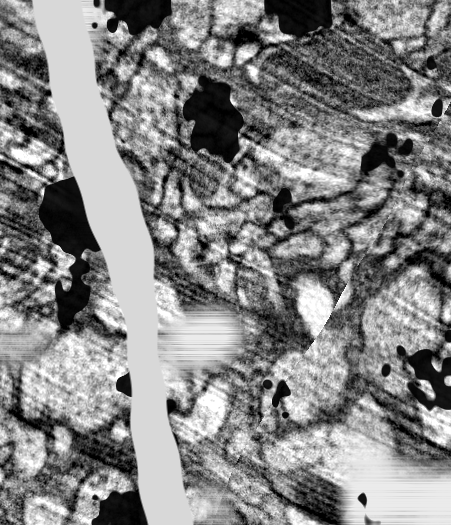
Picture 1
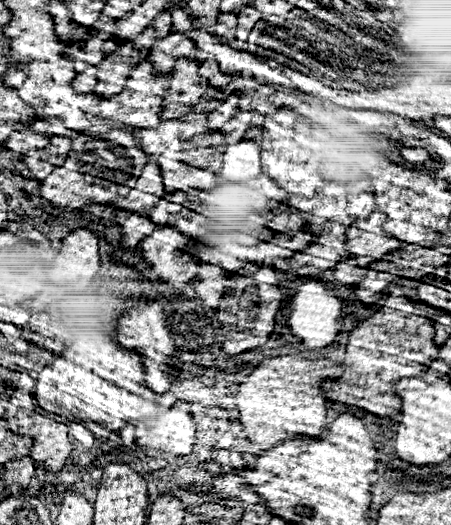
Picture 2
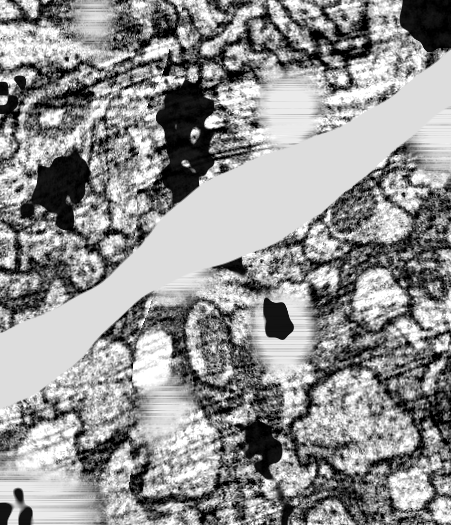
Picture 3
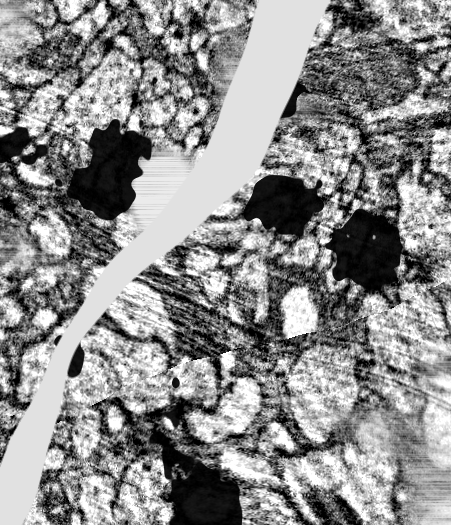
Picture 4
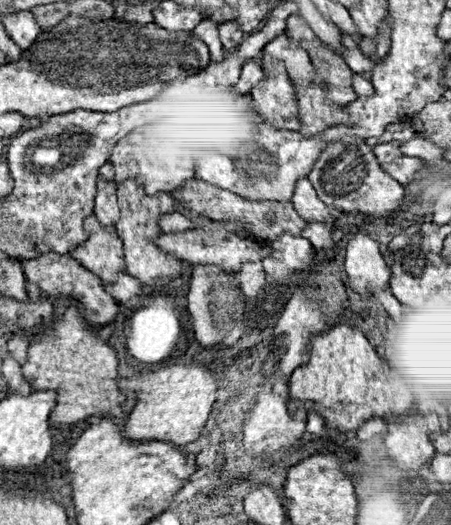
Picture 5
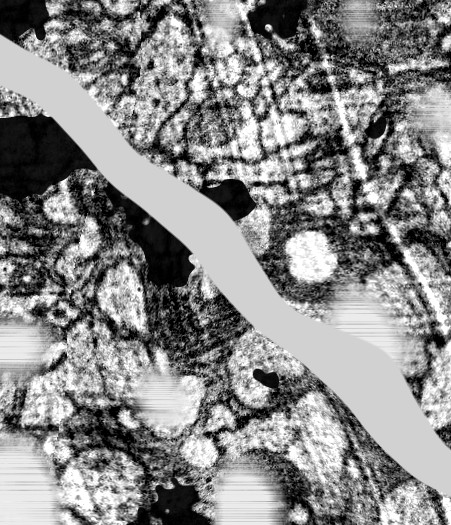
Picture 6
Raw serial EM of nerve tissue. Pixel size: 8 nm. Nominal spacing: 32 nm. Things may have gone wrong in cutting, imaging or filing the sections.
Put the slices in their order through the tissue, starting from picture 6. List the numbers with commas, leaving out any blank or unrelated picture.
6, 4, 1, 2, 5, 3

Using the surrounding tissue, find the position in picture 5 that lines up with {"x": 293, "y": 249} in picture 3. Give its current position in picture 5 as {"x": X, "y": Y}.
{"x": 283, "y": 205}

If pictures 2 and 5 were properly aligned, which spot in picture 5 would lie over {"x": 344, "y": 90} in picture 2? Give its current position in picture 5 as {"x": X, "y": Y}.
{"x": 105, "y": 94}

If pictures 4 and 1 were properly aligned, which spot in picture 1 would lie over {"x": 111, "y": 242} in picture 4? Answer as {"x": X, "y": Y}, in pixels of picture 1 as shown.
{"x": 171, "y": 251}

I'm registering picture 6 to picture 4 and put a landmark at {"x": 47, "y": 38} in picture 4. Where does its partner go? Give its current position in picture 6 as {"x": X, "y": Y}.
{"x": 92, "y": 37}

